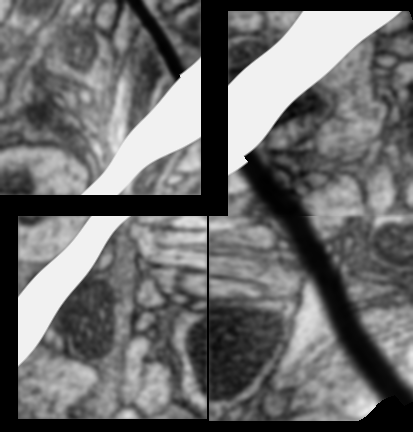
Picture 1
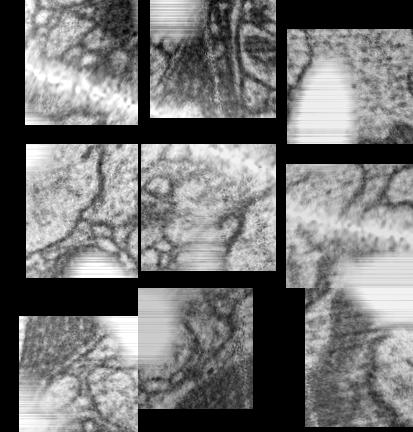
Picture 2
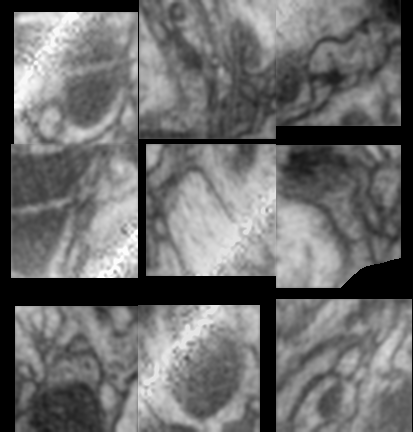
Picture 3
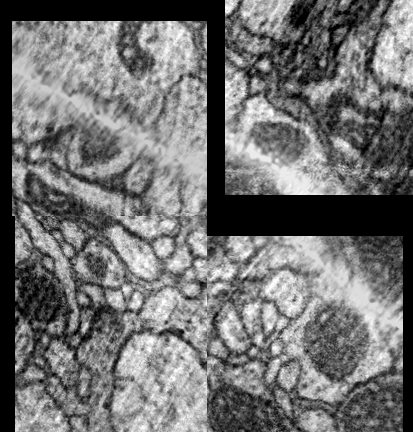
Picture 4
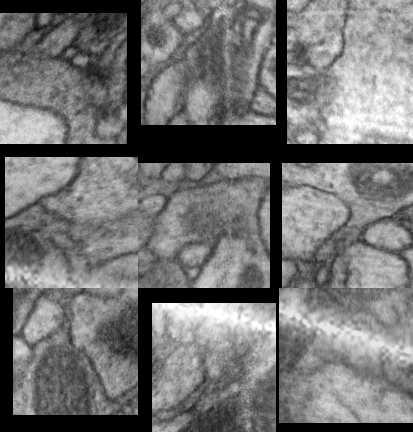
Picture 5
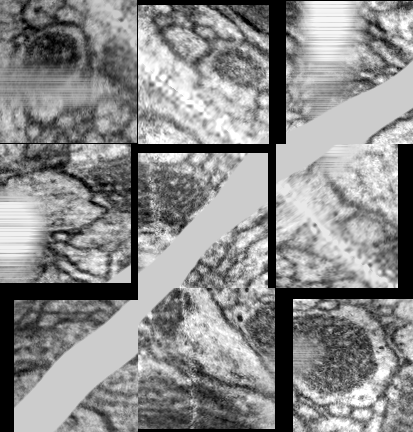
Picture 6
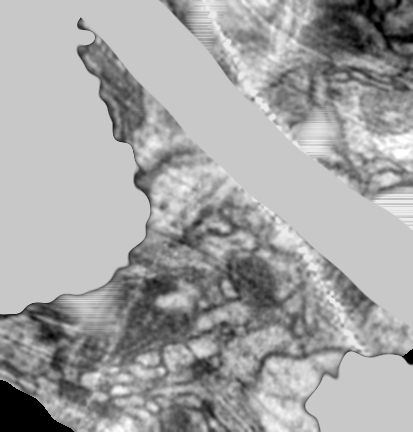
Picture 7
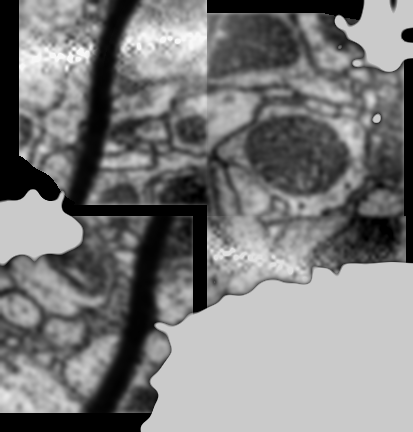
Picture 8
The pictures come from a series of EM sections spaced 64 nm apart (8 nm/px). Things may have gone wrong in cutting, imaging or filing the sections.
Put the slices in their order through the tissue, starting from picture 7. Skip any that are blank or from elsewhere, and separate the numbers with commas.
7, 2, 5, 4, 3, 8, 6, 1

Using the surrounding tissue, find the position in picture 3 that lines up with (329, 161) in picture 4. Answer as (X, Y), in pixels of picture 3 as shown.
(111, 175)

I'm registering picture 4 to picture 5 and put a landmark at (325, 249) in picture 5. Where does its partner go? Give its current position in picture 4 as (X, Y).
(236, 63)

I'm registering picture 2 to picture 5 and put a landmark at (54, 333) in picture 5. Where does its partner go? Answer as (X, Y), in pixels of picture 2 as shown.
(74, 402)

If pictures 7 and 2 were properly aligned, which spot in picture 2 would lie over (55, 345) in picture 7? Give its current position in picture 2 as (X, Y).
(247, 6)

